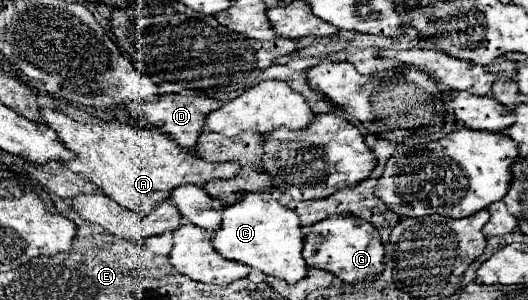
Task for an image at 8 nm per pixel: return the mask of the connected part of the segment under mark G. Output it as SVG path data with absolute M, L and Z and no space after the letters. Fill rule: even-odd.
M349 214L331 216L313 224L309 228L309 234L305 236L303 258L309 268L327 270L341 278L345 284L371 282L385 270L385 250L377 228L363 218L355 218Z

